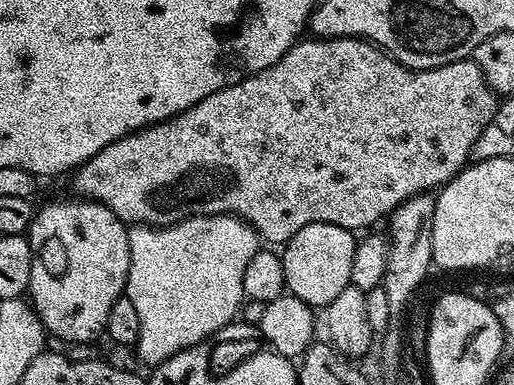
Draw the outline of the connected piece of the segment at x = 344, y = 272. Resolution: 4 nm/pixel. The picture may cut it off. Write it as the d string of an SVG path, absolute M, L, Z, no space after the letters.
M314 222L310 226L302 226L294 238L290 238L282 248L284 261L284 287L289 293L302 302L306 302L313 310L323 309L342 290L350 287L350 266L354 266L354 254L358 243L353 229L343 228L337 224Z

